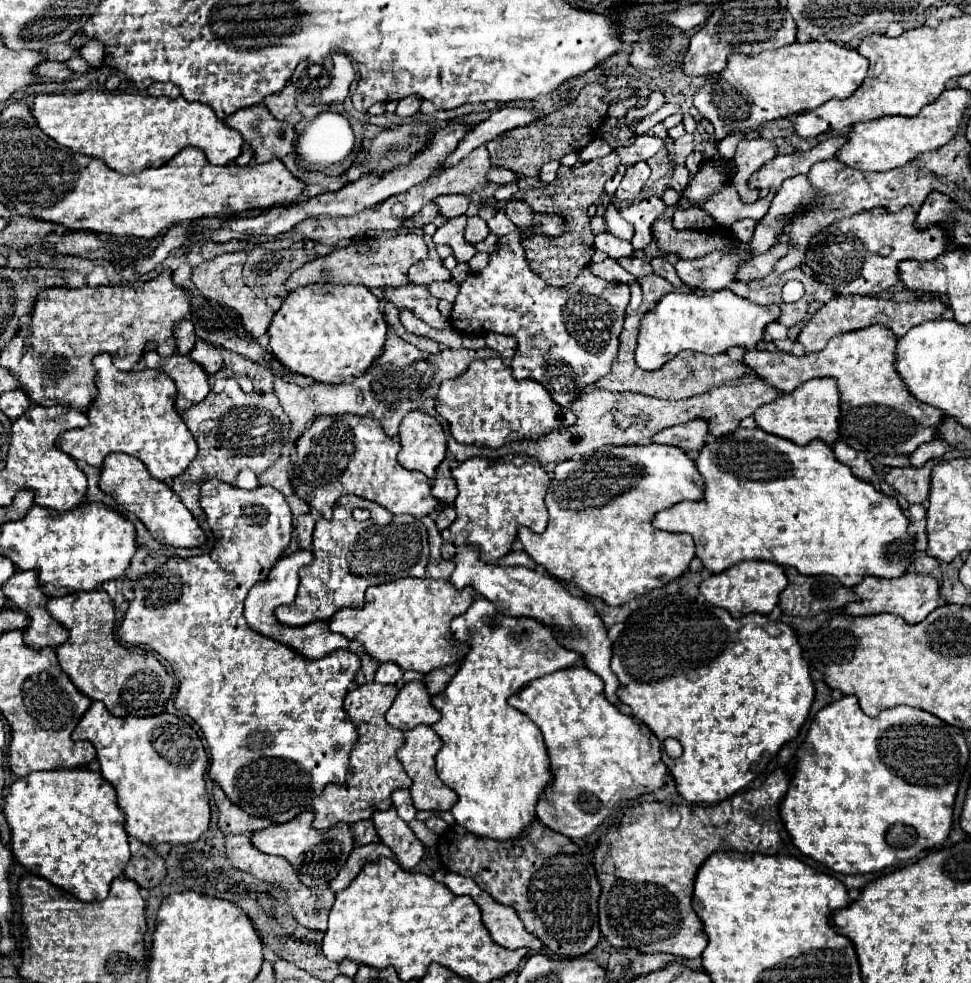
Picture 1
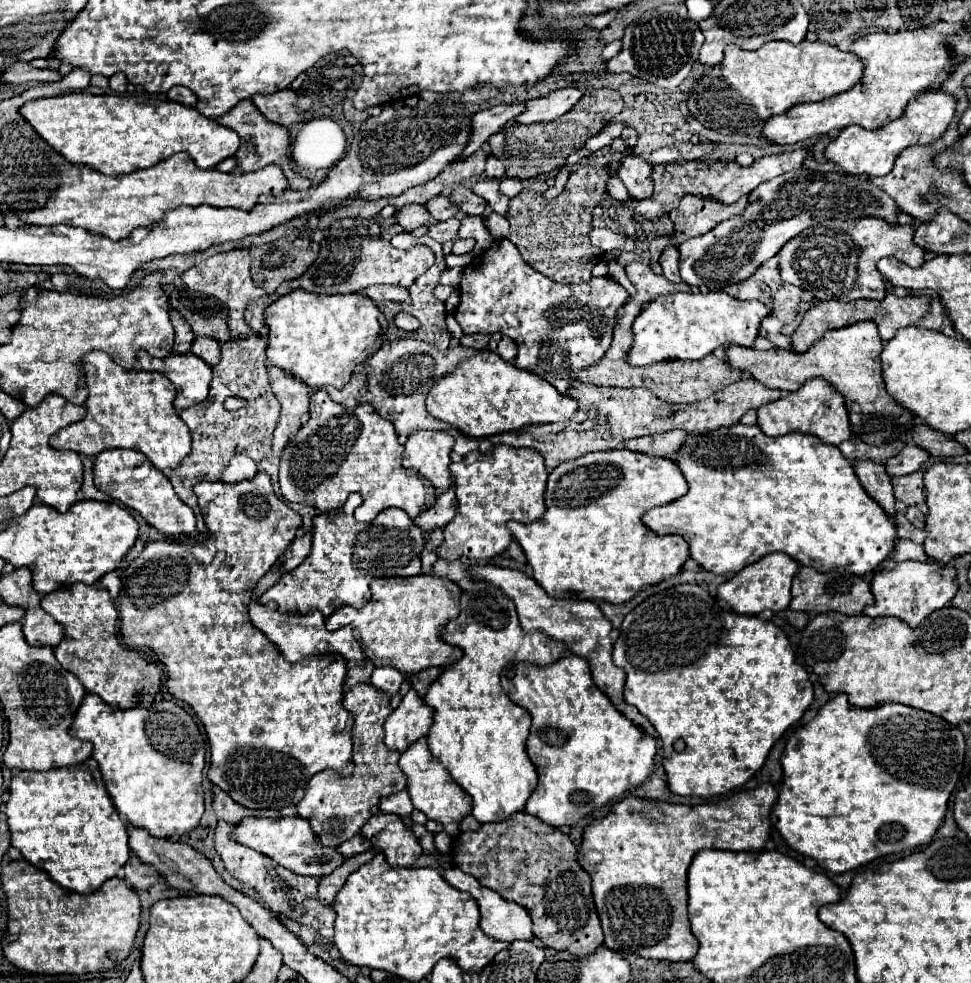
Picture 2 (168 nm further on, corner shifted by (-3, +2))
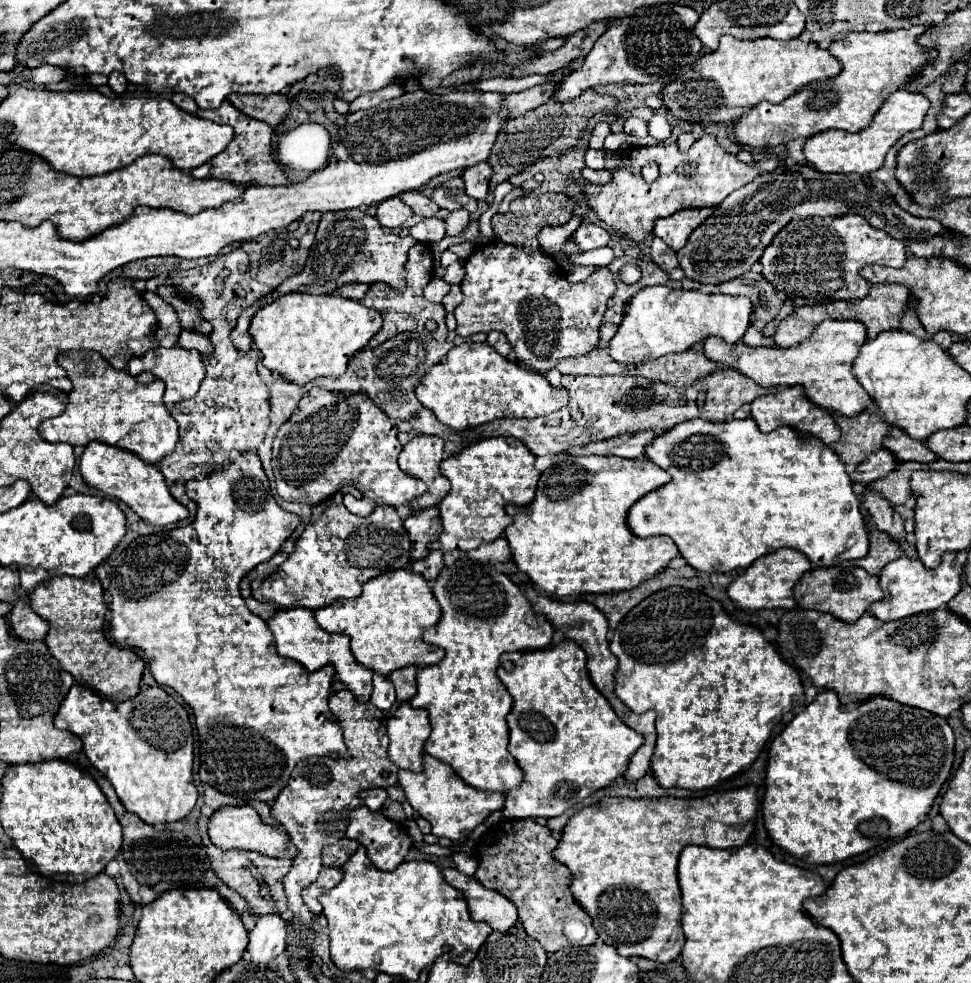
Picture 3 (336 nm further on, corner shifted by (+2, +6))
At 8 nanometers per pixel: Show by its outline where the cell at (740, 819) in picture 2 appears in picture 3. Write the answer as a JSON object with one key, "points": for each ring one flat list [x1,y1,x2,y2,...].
{"points":[[745,786,739,790,727,790,727,792,715,792,703,798,671,798,671,796,661,796,661,798,643,798,643,800,631,800,631,798,603,798,601,802,597,802,595,806,587,806,581,808,577,814,573,814,569,818,569,822,565,824,563,832,561,832,561,840,553,852,555,862,561,862,563,866,569,868,571,872,571,880,569,880,569,888,573,892,573,896,577,898,577,904,591,916,593,926,599,934,599,938,607,944,613,946,621,956,627,958,647,958,647,960,655,960,655,962,671,962,681,954,683,948,683,932,681,932,681,892,679,892,679,884,677,884,677,858,679,852,689,846,689,844,697,844,697,846,709,846,709,848,739,848,743,846,751,832,753,832,753,824,755,824,755,812,757,812,757,792,755,786]]}

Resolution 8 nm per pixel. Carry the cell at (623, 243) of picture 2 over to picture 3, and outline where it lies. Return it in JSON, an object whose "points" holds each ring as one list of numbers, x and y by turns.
{"points":[[581,224,573,232,573,242,579,246,579,250,595,250,601,246,607,246,609,242,609,232,597,224]]}

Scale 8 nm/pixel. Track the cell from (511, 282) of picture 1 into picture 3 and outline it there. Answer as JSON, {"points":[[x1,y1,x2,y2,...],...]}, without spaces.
{"points":[[493,240,485,246,479,246,465,262,465,268,467,274,461,282,463,302,455,310,457,318,455,332,459,336,471,336,477,332,487,334,491,330,499,330,507,336,517,360,523,366,541,374,555,368,559,360,581,356,597,346,603,312,607,308,607,300,615,292,615,278,609,268,597,268,587,280,571,284,565,280,564,271,551,256,541,252,525,252,525,248,503,244,501,240]]}

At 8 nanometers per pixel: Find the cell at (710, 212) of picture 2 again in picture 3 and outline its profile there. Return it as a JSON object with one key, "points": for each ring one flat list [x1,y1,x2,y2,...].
{"points":[[689,208,689,210,679,210,673,216,667,218,659,218,655,222,655,230,653,234,657,238,661,238,669,248,673,248,675,252,679,248,683,248,683,244,687,242,689,234,693,232,693,228,697,228,705,218,709,218,713,214,713,208]]}

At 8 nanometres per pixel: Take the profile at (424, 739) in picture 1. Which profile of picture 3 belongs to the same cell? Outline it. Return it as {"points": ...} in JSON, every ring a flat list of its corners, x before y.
{"points":[[429,754,423,756,423,772,415,774,399,770,399,784,405,790,405,798,415,808,415,812,419,812,433,826,433,836,449,838,451,842,463,842,481,822,485,822,489,814,501,810,505,802,503,794,499,792,483,792,471,788,469,784,463,784,463,780,459,780,449,764,435,760]]}

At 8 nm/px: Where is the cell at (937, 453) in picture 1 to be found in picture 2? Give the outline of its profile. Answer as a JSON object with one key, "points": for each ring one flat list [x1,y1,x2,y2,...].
{"points":[[908,444,898,456,890,458,884,466,890,476,904,476,922,468,928,458,930,456,928,452,924,452,924,448,916,448,916,444]]}

